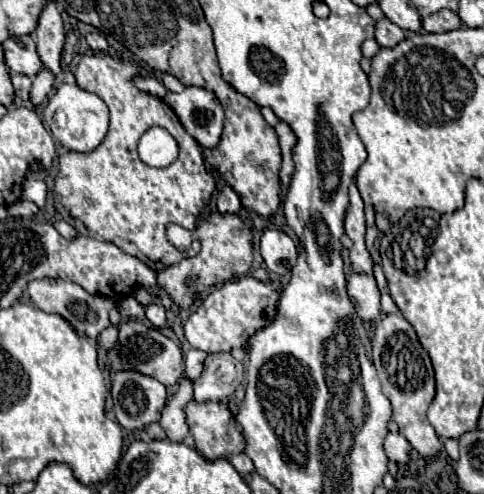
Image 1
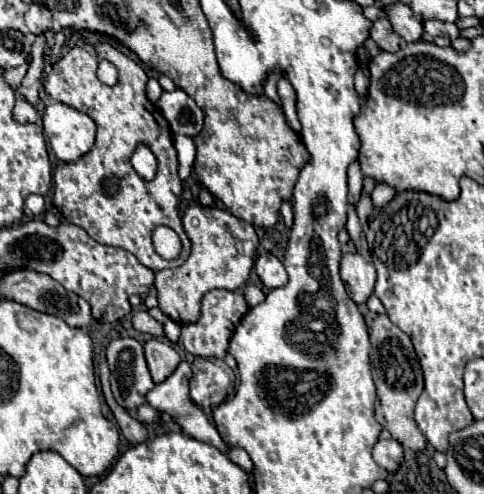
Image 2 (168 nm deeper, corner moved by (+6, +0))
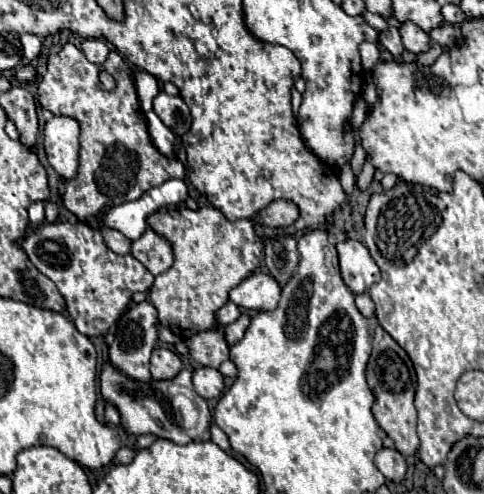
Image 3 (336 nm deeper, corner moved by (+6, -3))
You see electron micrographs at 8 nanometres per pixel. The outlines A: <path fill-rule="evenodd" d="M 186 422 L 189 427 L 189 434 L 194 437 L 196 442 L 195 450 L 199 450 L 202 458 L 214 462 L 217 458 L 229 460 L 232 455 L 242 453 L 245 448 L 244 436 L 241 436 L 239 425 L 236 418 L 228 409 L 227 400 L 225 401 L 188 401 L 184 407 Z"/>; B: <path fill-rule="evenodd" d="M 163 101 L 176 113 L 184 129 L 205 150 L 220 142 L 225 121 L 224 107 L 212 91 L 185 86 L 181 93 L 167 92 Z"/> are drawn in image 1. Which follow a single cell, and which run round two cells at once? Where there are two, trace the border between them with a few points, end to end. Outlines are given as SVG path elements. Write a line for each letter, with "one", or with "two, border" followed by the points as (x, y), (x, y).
A: one
B: one

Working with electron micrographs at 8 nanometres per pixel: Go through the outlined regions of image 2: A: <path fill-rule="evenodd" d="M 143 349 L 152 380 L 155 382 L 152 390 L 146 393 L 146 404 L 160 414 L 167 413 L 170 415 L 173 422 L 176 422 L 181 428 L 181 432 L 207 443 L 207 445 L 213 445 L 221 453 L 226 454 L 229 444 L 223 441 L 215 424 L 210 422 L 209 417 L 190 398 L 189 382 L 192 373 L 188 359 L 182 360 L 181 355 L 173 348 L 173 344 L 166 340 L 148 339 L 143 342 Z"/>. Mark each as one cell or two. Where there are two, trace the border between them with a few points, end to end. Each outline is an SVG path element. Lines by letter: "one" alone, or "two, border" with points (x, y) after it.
A: two, border (181, 359), (166, 378), (155, 384)

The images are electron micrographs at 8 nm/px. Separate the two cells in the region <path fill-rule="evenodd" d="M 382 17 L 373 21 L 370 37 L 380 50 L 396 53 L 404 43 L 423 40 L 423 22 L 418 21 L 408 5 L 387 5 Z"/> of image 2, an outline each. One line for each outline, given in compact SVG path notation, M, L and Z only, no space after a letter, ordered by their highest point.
M396 3L385 7L386 16L390 20L394 32L398 33L404 43L413 43L423 40L423 22L418 21L408 5Z
M383 13L382 17L373 21L370 37L375 41L380 50L384 50L387 53L396 53L403 45L398 33L394 32L386 13Z

